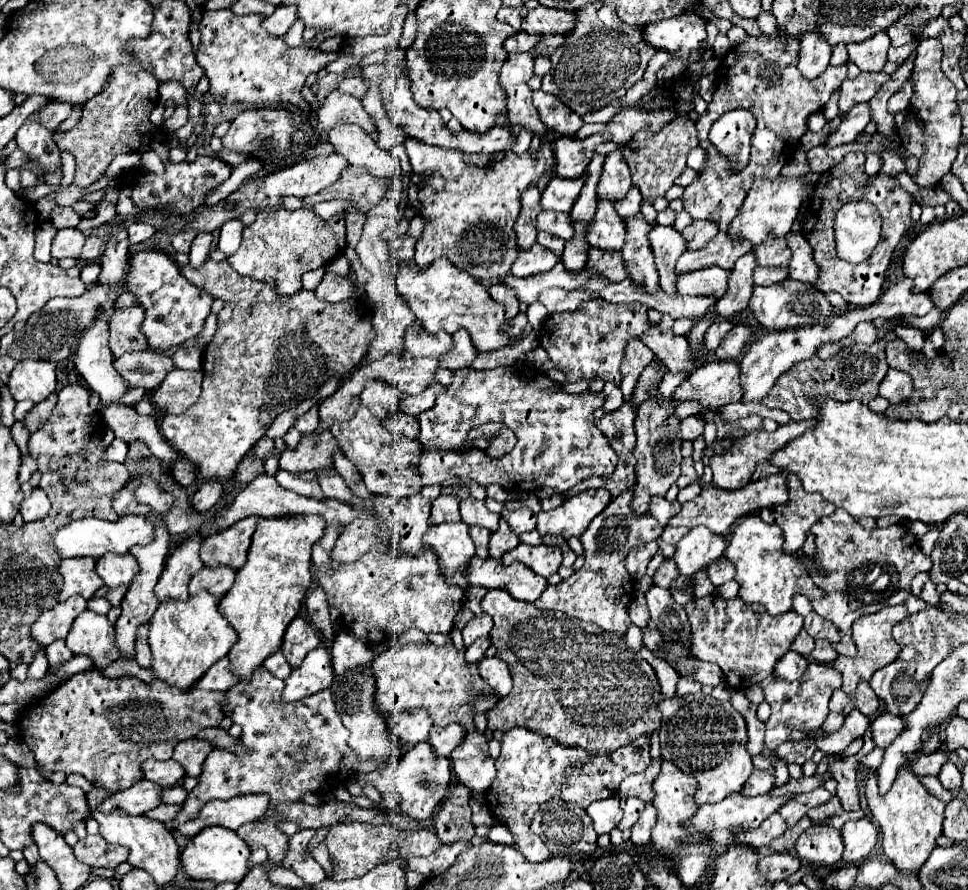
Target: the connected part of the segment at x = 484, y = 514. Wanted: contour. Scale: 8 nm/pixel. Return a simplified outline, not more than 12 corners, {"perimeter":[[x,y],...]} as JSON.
{"perimeter":[[463,499],[459,513],[463,523],[489,531],[499,527],[499,515],[483,501]]}

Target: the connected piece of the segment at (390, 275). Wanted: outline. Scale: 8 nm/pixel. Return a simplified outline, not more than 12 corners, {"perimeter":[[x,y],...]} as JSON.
{"perimeter":[[367,217],[355,251],[371,279],[375,339],[367,361],[399,353],[416,318],[381,241],[385,217]]}

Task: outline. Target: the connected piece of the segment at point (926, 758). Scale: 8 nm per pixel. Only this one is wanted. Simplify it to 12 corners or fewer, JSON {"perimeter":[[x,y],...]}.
{"perimeter":[[943,751],[931,755],[919,753],[913,763],[915,775],[937,775],[947,755]]}

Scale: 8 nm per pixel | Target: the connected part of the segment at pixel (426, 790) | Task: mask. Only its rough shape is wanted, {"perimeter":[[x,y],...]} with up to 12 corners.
{"perimeter":[[427,741],[389,769],[401,811],[431,819],[449,793],[449,759]]}

